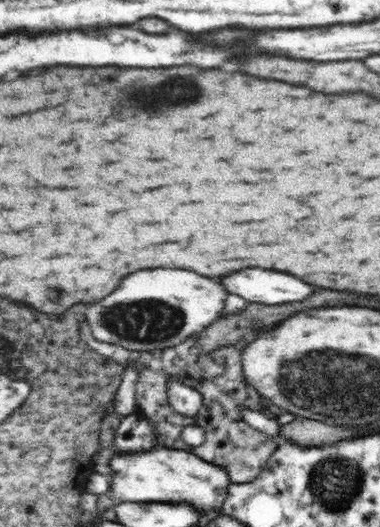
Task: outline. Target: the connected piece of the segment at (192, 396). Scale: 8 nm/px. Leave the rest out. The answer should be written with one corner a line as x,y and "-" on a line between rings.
170,376
166,382
167,396
170,405
182,416
194,417
203,407
200,392
183,384
176,376

